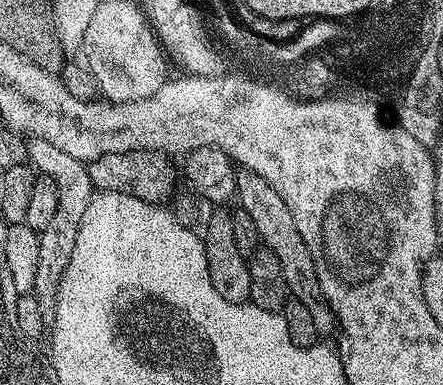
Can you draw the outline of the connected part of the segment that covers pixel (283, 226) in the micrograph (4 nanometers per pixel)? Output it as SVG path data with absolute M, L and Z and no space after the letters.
M240 168L236 172L235 201L239 209L245 210L250 215L250 220L254 220L254 228L258 228L261 243L267 250L274 252L274 256L278 256L278 264L282 264L282 276L286 276L289 295L306 304L306 308L310 308L310 316L314 316L317 335L324 336L331 330L333 333L338 326L336 317L332 315L332 310L320 295L314 260L304 247L302 236L298 236L298 228L294 228L294 216L290 216L290 208L286 208L282 196L278 196L278 192L274 192L274 188L270 188L270 184L262 180L262 176L258 176L252 170Z

